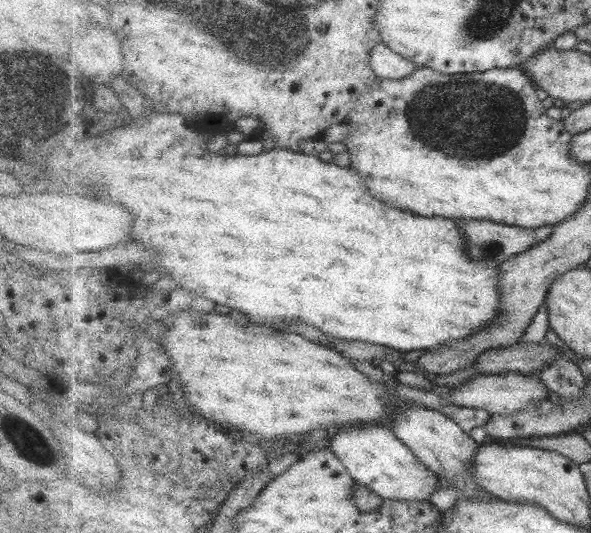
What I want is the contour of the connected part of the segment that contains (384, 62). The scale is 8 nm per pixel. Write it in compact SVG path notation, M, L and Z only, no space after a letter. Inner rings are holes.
M379 43L372 51L372 70L382 79L400 80L412 75L419 67L412 60L395 53L388 45Z

